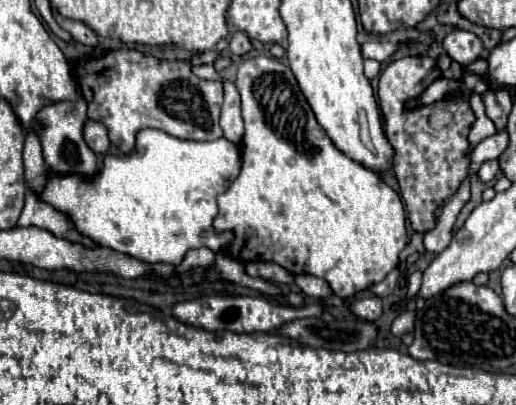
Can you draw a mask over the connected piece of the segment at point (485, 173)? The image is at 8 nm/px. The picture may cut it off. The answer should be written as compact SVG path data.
M488 160L488 162L484 162L484 164L480 166L480 170L478 170L478 178L480 178L482 182L490 182L490 180L496 176L498 170L500 170L498 160Z

